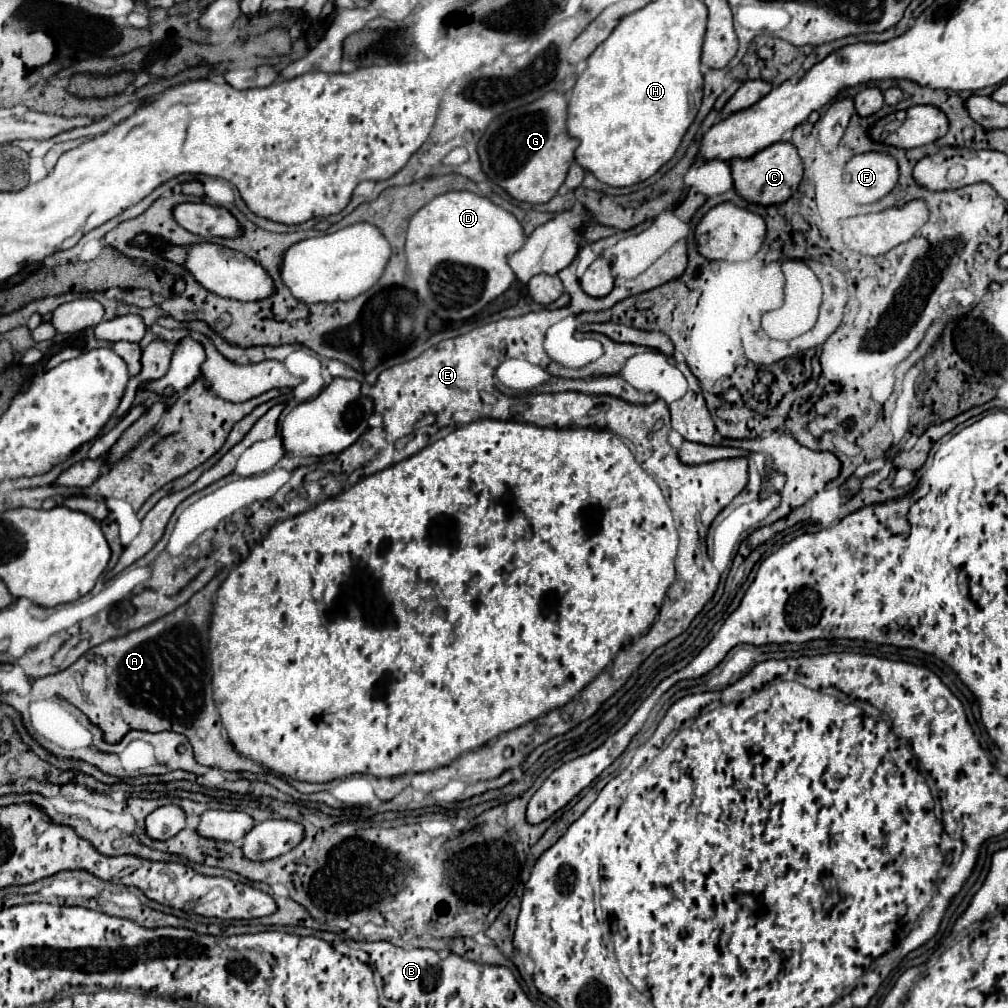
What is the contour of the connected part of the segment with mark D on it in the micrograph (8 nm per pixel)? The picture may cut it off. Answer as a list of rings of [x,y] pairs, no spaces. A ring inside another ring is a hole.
[[[449,191],[435,197],[411,217],[405,243],[405,257],[419,301],[441,319],[473,317],[513,283],[515,275],[507,265],[507,255],[517,251],[523,241],[519,221],[487,197],[469,191]]]

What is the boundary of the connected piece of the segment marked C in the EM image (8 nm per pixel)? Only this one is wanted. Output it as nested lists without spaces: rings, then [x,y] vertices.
[[[773,143],[771,147],[759,151],[757,155],[749,159],[733,159],[731,161],[735,191],[757,205],[779,205],[785,203],[793,191],[799,187],[799,181],[803,179],[803,165],[797,155],[797,149],[791,143]]]

